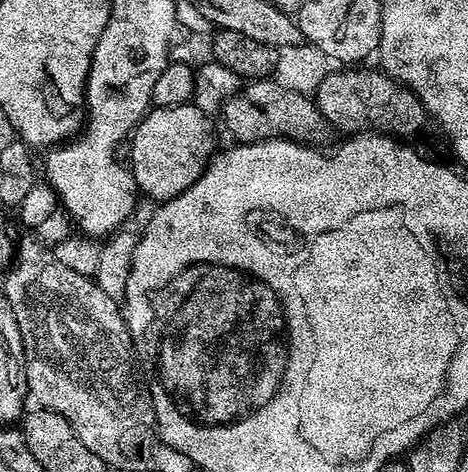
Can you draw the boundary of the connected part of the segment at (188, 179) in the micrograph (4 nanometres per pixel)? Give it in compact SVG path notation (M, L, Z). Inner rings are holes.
M193 105L151 108L129 138L130 161L128 168L138 185L139 194L148 196L154 203L171 201L179 197L200 175L215 156L214 125L204 111Z

